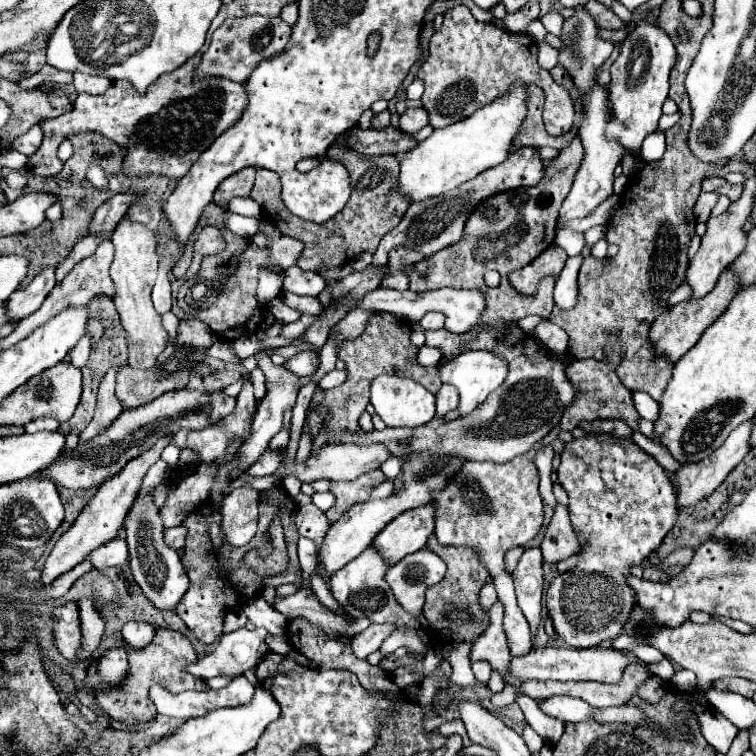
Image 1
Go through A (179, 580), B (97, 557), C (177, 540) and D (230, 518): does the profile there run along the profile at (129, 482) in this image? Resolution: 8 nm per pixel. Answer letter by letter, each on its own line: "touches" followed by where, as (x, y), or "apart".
A: touches (128, 510)
B: touches (100, 545)
C: apart
D: apart

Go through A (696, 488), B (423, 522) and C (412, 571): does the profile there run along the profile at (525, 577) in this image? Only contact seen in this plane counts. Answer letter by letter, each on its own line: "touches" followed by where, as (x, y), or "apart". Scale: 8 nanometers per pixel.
A: apart
B: apart
C: apart

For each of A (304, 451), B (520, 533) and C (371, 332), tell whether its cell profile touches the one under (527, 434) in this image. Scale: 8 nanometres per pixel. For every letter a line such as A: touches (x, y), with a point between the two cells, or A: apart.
A: touches (310, 442)
B: touches (492, 461)
C: touches (333, 432)

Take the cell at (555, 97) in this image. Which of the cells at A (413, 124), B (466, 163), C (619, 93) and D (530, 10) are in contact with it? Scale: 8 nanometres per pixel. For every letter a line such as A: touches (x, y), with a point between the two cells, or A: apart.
A: touches (427, 113)
B: touches (484, 105)
C: apart
D: touches (516, 32)

